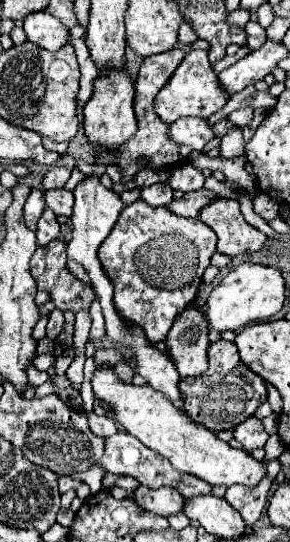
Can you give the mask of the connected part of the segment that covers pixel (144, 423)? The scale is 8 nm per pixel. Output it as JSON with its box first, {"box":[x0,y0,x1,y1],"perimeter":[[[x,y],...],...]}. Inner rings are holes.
{"box":[91,369,267,487],"perimeter":[[[95,369],[91,387],[97,399],[109,405],[109,413],[115,415],[115,421],[123,425],[123,429],[135,435],[143,445],[163,455],[177,471],[195,475],[209,485],[225,485],[231,487],[235,483],[243,483],[247,487],[255,487],[267,473],[265,465],[253,459],[247,451],[235,449],[229,443],[221,441],[209,429],[193,423],[183,411],[179,411],[167,397],[163,397],[153,387],[137,387],[133,383],[123,383],[113,369]]]}

